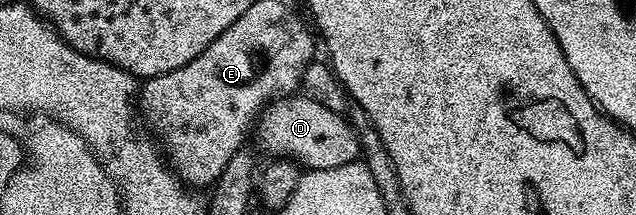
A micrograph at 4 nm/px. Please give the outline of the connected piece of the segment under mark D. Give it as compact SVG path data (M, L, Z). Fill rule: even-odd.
M286 95L270 101L255 122L255 137L273 159L288 159L306 170L343 167L361 157L359 135L342 114L304 95Z

